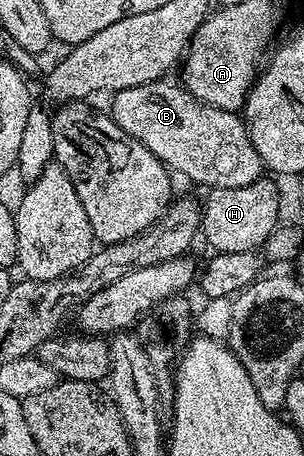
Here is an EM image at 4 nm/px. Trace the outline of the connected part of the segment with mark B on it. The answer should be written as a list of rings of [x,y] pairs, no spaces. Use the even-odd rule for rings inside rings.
[[[169,77],[156,79],[147,85],[135,85],[135,89],[112,92],[113,123],[119,125],[119,129],[127,133],[134,144],[147,148],[170,172],[182,171],[191,182],[206,183],[206,188],[239,189],[262,178],[263,164],[244,118],[236,111],[224,111],[199,101],[180,82],[172,83],[171,80]]]

